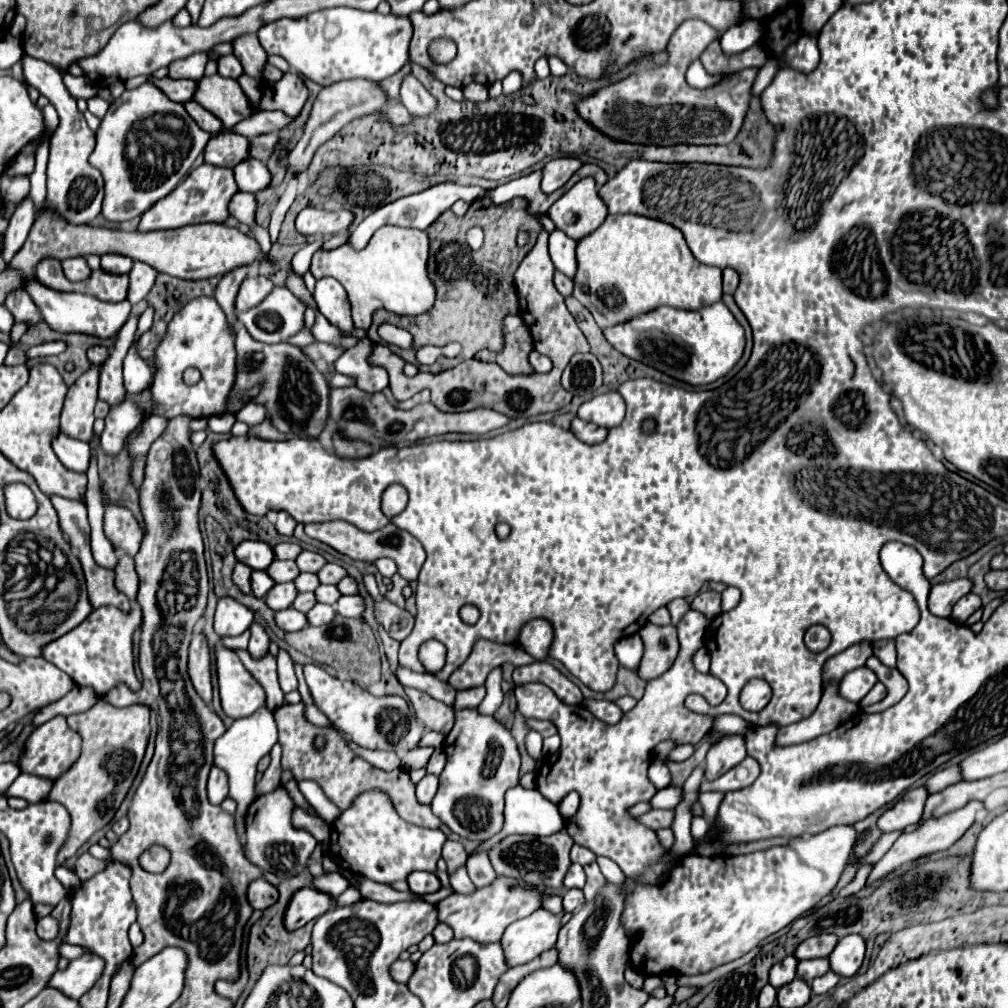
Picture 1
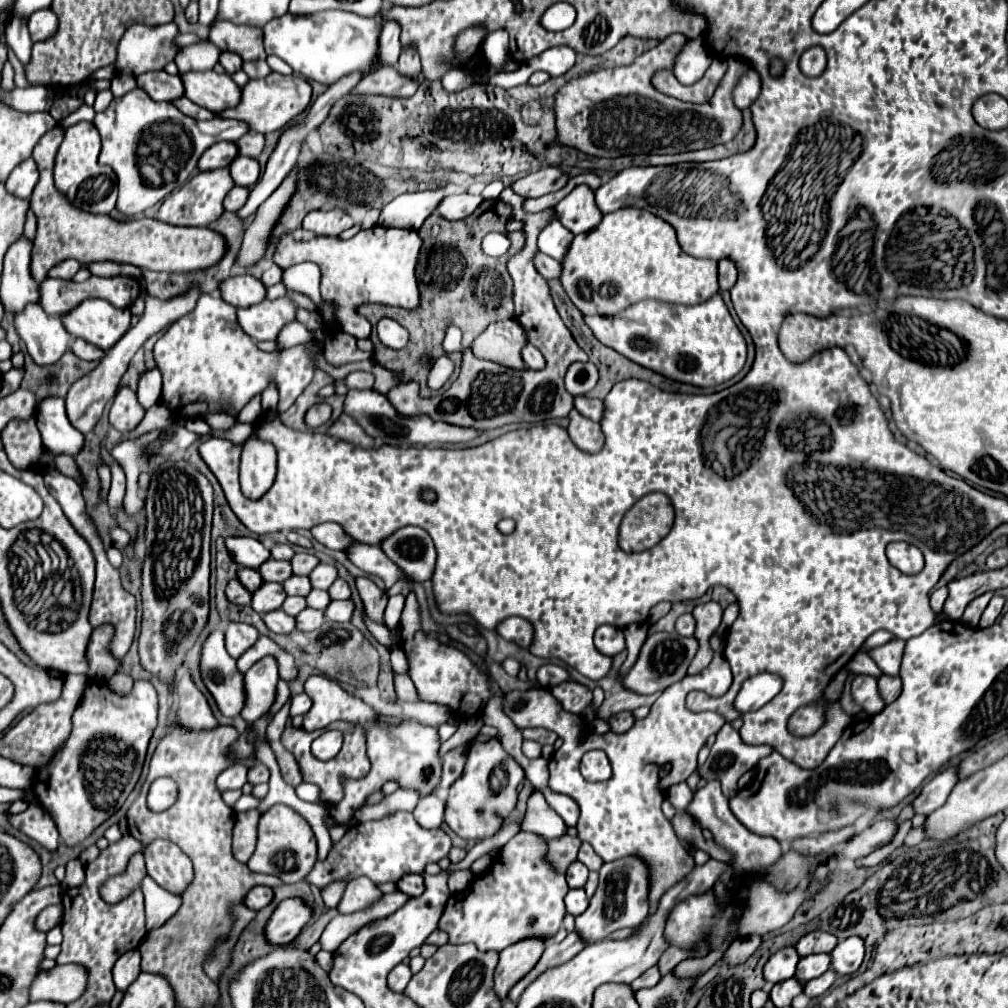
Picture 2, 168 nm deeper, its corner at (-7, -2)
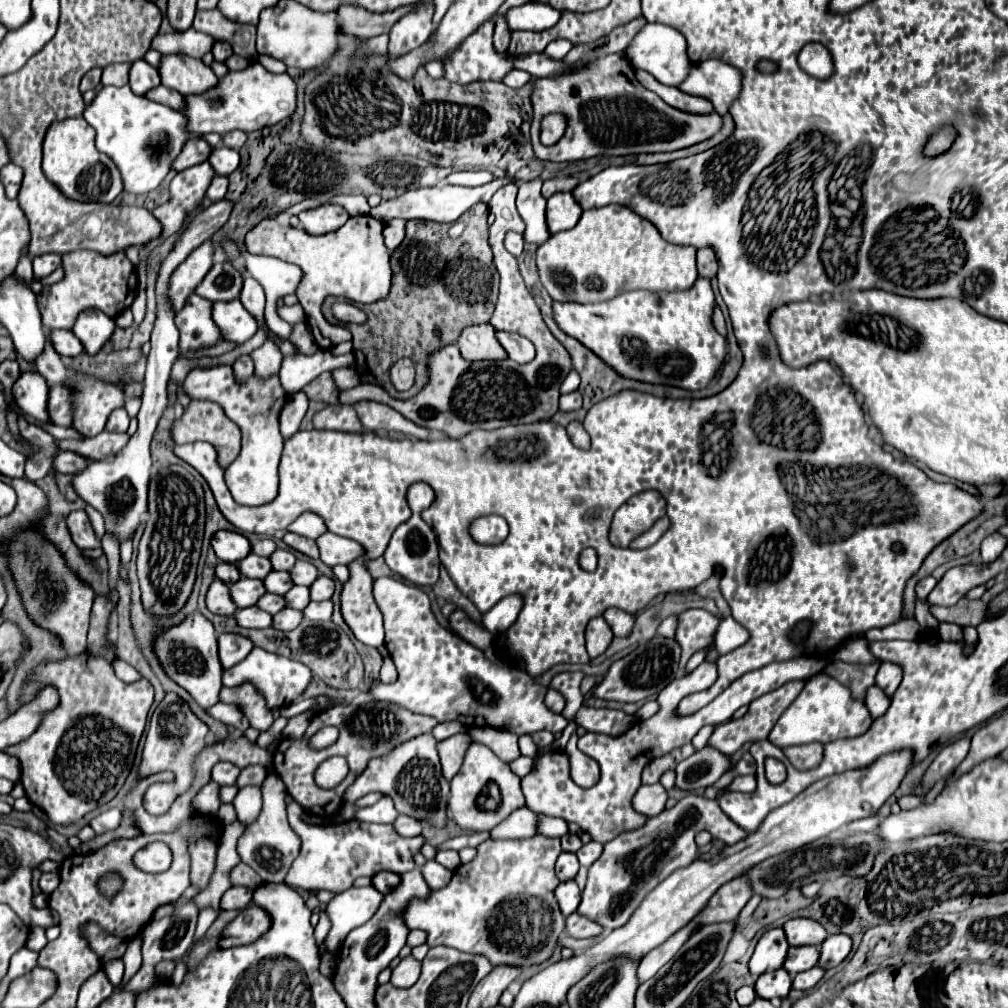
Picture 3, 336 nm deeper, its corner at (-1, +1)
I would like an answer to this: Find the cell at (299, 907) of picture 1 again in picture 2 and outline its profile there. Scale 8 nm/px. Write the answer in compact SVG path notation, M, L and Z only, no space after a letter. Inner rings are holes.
M285 899L277 905L271 913L271 919L265 927L265 939L271 945L285 945L291 943L301 929L311 921L311 907L305 905L301 899Z

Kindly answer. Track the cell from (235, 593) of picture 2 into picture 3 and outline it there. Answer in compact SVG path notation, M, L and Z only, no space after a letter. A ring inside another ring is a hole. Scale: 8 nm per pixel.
M219 578L213 580L213 584L207 592L207 608L213 614L221 614L221 616L231 616L237 610L237 606L231 600L229 586L225 582L221 582Z

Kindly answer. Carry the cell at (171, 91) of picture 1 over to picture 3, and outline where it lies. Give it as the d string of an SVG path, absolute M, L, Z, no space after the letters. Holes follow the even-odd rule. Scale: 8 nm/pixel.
M145 60L133 62L129 72L129 86L137 96L145 96L149 90L157 88L159 84L161 84L161 76L157 68L147 64Z

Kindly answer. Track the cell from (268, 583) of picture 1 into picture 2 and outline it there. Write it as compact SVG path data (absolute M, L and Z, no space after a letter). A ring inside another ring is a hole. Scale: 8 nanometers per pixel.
M239 569L237 571L237 579L243 583L243 587L247 587L247 591L255 591L259 589L259 585L263 583L261 575L255 571L255 569Z

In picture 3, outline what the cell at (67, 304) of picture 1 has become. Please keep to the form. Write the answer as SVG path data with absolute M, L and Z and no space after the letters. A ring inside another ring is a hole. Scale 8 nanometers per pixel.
M83 310L73 326L73 334L83 342L87 354L97 354L111 338L113 330L115 320L101 310Z

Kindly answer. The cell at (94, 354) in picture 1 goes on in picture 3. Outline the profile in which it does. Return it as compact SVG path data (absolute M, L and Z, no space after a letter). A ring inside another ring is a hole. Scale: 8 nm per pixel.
M53 330L53 346L61 356L79 356L85 352L81 340L71 330Z

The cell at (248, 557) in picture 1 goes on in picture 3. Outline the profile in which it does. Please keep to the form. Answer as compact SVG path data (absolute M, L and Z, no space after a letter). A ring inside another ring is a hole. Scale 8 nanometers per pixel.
M219 530L213 540L211 540L211 546L217 554L219 560L223 562L239 562L243 560L245 556L251 554L251 544L249 540L239 534L239 532L229 532L229 530Z

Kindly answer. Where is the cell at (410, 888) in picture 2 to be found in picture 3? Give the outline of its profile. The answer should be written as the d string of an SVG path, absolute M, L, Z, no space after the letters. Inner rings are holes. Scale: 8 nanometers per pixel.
M379 872L377 876L373 876L373 886L375 886L379 892L383 892L383 894L391 892L391 890L397 888L399 884L401 884L401 876L395 874L395 872Z

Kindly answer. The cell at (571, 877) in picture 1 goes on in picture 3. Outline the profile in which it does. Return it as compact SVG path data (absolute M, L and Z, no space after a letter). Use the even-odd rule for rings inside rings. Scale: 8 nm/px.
M561 852L557 864L555 864L555 872L557 872L557 878L561 882L567 882L567 880L573 880L577 876L577 870L579 870L579 862L577 862L577 856L575 854L569 854L569 852Z

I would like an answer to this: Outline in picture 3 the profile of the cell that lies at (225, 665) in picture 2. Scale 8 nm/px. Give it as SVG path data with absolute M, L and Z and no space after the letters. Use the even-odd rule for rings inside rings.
M195 612L191 614L183 624L167 630L163 636L157 638L157 656L165 668L165 672L179 684L183 686L201 708L211 708L219 702L219 692L223 688L221 676L223 676L223 666L219 662L217 654L217 632L213 624L201 614Z

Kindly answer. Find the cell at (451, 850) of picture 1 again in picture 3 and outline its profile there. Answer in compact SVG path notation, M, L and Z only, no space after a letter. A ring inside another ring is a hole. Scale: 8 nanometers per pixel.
M439 850L437 852L437 856L435 856L435 860L439 862L439 864L443 864L445 868L449 868L449 870L455 870L455 868L459 868L459 852L455 852L455 850Z

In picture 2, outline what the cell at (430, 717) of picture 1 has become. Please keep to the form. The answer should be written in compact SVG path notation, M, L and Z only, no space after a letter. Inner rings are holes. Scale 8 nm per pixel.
M393 673L393 685L395 685L395 693L397 693L399 699L403 699L403 701L419 701L417 693L415 693L415 685L407 675Z

